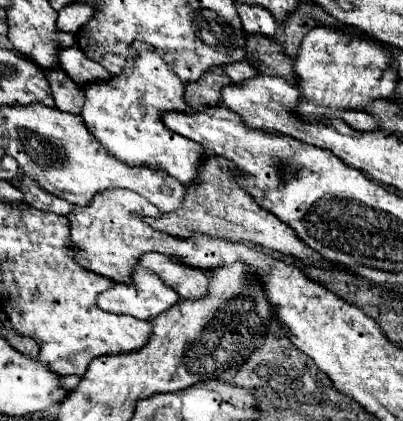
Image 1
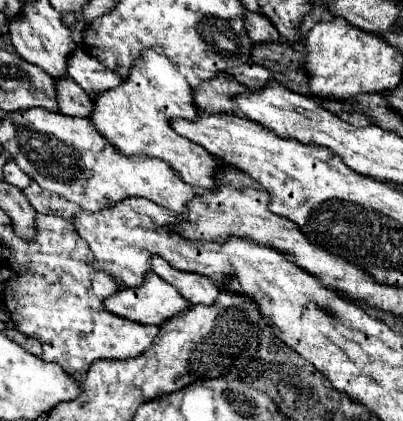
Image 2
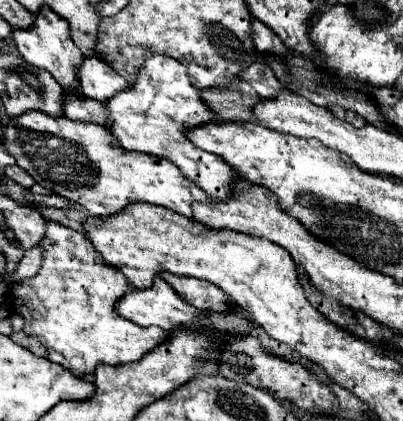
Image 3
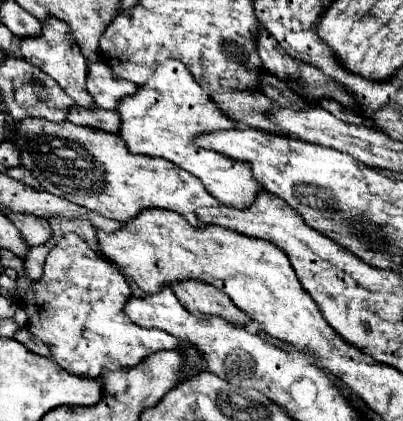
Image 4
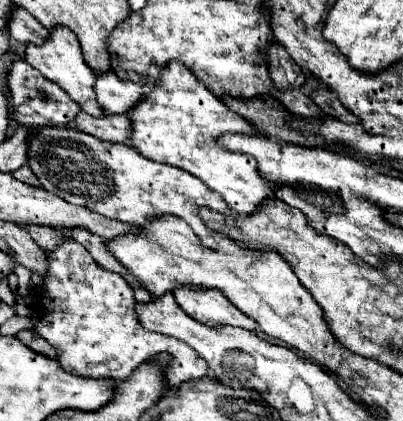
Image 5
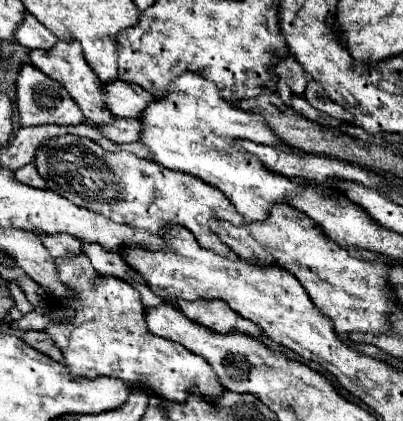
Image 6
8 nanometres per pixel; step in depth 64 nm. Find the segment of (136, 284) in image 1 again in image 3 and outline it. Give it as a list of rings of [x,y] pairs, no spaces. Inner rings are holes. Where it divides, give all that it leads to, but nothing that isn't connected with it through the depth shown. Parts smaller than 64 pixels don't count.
[[[160,276],[154,280],[154,284],[150,288],[126,292],[116,302],[114,310],[138,326],[160,326],[164,330],[172,330],[178,326],[194,326],[200,320],[200,312],[196,312],[196,308],[192,308],[192,304],[184,302],[184,298],[180,294],[176,294],[176,290],[172,286],[168,286]]]

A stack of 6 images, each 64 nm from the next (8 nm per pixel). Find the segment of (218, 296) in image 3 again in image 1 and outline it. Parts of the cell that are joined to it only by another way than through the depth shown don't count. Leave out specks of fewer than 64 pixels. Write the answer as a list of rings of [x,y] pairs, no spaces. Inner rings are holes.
[[[148,252],[144,254],[138,264],[142,268],[152,270],[158,278],[162,278],[164,284],[174,288],[182,298],[196,300],[206,294],[208,278],[200,268],[192,268],[180,260],[174,260],[160,252]]]

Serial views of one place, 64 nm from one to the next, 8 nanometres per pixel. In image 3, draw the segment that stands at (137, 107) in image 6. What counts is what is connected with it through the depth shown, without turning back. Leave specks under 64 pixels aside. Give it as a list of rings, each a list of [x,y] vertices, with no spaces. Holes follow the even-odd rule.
[[[84,56],[82,64],[78,66],[78,82],[84,96],[100,102],[108,100],[108,96],[114,96],[120,92],[120,88],[128,86],[128,82],[118,72],[94,56]]]

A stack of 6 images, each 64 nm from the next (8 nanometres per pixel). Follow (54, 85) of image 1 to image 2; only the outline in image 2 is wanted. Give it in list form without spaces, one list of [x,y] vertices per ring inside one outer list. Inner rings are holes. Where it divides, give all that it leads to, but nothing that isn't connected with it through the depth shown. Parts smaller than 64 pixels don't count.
[[[68,76],[56,78],[56,100],[58,100],[58,110],[66,116],[86,118],[88,108],[92,108],[90,96]]]

